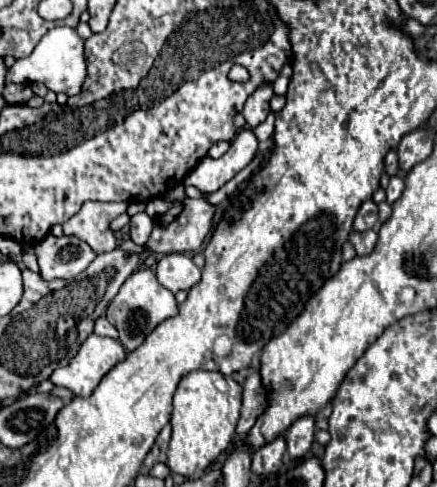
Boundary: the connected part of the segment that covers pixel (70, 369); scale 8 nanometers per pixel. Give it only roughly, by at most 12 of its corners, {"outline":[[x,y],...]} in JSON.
{"outline":[[90,334],[50,380],[90,396],[126,358],[118,340]]}

